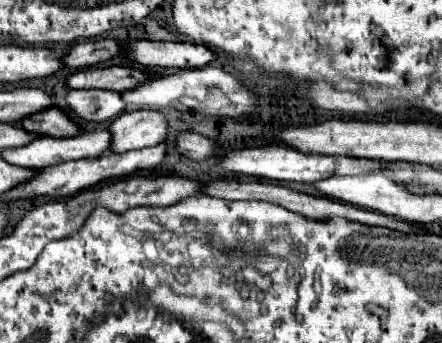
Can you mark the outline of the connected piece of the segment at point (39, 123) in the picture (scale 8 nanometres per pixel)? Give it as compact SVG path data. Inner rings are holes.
M57 107L45 109L43 113L35 113L35 117L25 117L21 121L21 127L31 133L47 137L75 137L81 133L79 125Z

